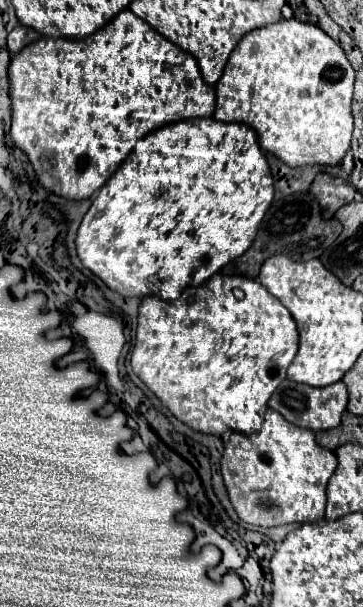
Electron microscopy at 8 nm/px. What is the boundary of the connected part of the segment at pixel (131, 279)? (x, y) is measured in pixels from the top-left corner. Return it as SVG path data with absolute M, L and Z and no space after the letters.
M185 119L139 139L127 161L103 185L85 213L75 247L93 275L123 297L155 295L175 301L187 287L199 287L223 265L243 255L257 235L259 223L273 201L273 177L255 131L239 123Z

